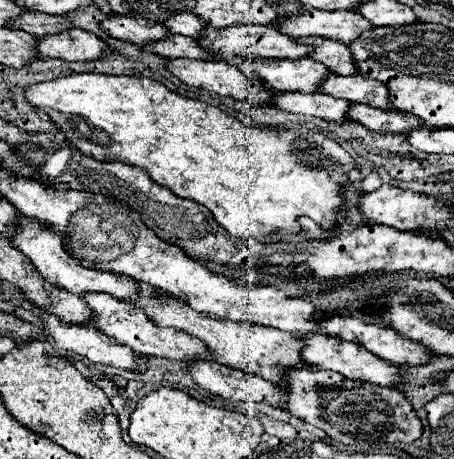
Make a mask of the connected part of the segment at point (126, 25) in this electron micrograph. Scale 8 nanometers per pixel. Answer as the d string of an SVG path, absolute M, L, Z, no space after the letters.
M110 16L102 22L102 30L108 36L128 40L140 46L170 36L170 32L166 30L166 26L162 26L162 22L150 22L134 16Z

